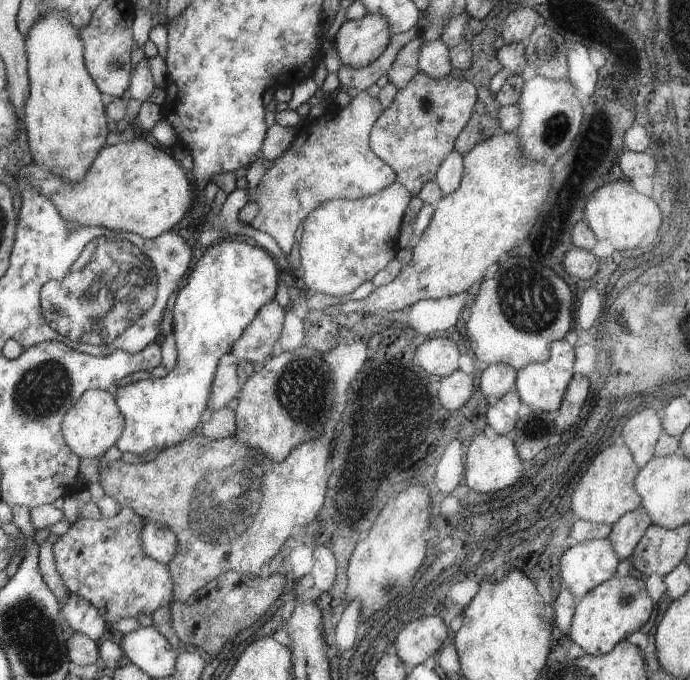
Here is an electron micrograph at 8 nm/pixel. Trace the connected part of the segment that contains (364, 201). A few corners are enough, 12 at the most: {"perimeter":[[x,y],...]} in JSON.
{"perimeter":[[413,192],[329,200],[303,224],[307,294],[349,296],[397,256]]}

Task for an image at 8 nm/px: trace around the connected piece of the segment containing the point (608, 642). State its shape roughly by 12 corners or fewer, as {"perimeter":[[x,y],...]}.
{"perimeter":[[611,576],[581,600],[563,588],[555,626],[603,656],[651,614],[635,576]]}

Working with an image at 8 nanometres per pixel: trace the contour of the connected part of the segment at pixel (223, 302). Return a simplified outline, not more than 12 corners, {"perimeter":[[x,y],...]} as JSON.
{"perimeter":[[257,244],[205,250],[175,302],[179,360],[117,390],[121,452],[171,448],[211,412],[221,360],[275,300]]}

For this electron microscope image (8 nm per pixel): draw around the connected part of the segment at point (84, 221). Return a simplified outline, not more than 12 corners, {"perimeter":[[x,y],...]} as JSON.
{"perimeter":[[139,136],[107,146],[77,186],[33,184],[75,226],[173,232],[195,184]]}

